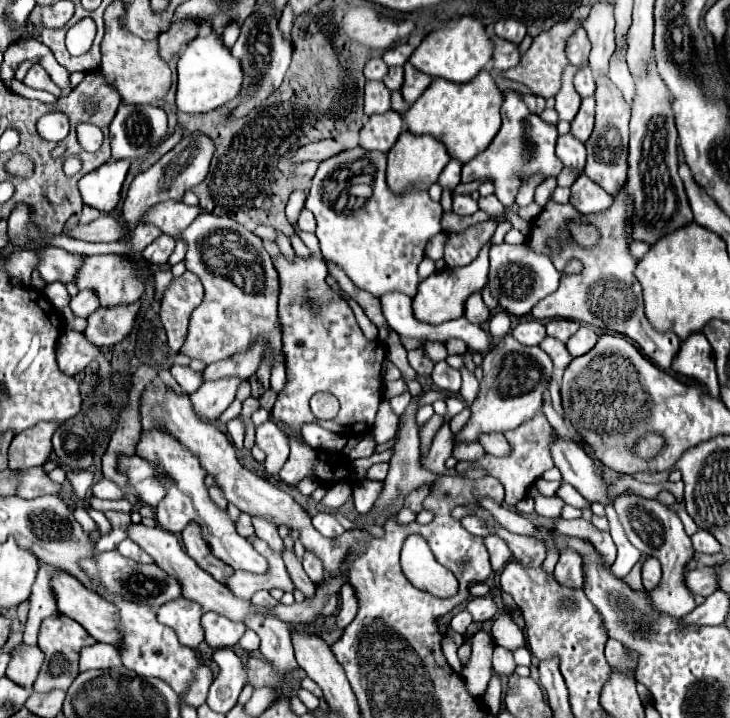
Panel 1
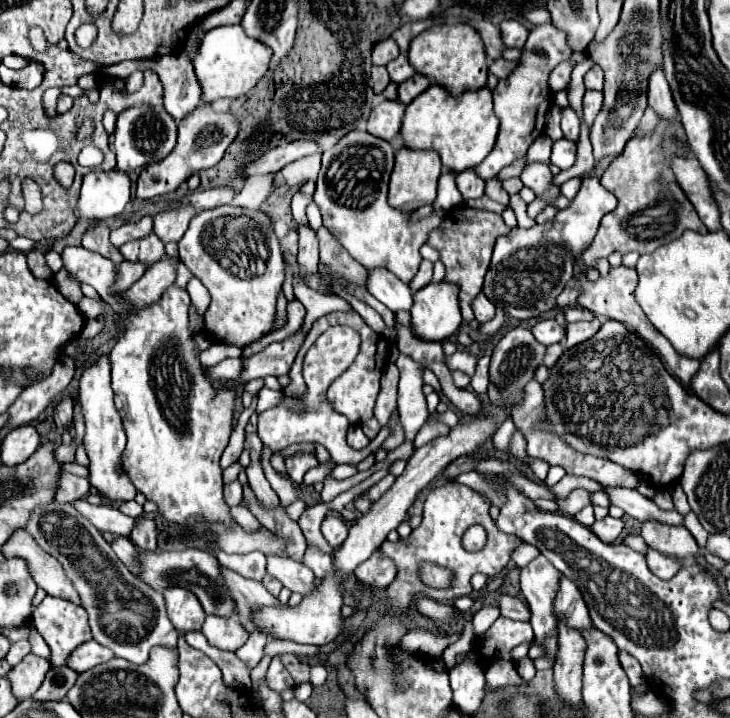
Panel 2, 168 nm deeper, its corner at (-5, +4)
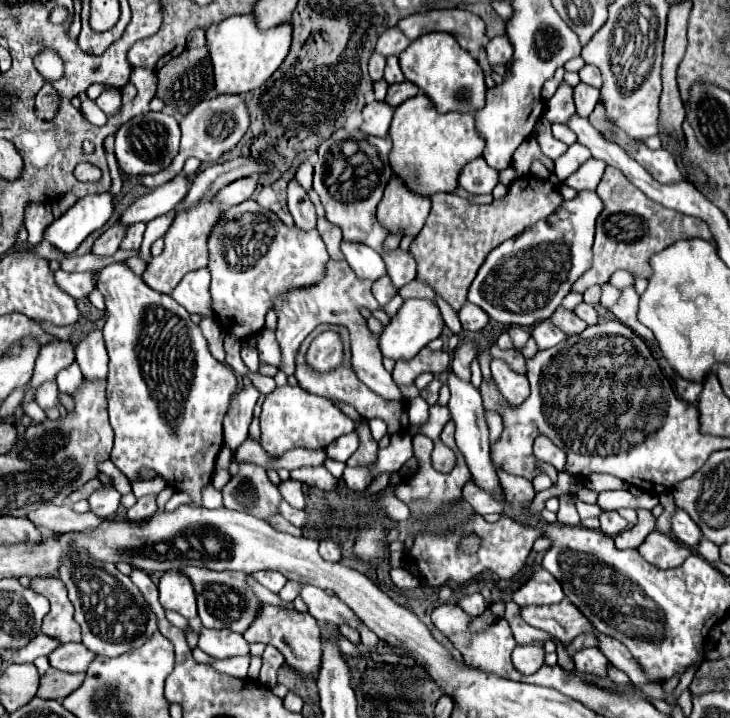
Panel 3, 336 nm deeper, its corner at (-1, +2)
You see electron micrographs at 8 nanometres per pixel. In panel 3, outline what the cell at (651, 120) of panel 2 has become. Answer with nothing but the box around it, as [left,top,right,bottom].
[566,159,606,191]

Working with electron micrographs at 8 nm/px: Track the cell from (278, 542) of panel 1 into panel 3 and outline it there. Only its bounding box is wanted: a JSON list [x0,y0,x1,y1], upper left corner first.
[224,385,260,451]

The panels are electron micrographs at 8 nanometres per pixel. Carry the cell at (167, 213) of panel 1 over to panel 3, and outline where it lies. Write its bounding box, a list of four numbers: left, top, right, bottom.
[218,177,258,207]

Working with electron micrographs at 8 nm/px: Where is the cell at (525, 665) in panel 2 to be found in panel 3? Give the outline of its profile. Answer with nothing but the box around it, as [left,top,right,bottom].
[512,643,544,675]

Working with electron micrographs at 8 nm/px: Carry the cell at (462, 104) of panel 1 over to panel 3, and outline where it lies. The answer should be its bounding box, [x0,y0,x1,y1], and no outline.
[390,95,484,197]

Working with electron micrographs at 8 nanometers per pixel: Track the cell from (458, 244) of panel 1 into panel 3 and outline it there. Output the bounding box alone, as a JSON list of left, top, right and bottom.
[412,173,564,311]

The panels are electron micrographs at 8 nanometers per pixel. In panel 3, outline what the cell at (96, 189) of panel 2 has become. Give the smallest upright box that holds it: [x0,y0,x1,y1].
[44,193,112,255]

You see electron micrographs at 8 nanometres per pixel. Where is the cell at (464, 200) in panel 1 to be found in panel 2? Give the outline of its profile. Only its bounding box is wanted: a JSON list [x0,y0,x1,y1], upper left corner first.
[456,169,484,201]

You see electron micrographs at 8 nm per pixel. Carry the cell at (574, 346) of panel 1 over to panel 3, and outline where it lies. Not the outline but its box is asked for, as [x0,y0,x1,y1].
[550,307,586,335]

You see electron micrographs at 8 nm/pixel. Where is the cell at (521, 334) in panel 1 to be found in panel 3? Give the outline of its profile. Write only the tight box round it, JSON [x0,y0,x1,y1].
[532,319,566,349]

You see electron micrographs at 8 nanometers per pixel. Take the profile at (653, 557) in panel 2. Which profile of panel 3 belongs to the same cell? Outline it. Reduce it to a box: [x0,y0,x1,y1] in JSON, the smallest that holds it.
[638,531,692,569]

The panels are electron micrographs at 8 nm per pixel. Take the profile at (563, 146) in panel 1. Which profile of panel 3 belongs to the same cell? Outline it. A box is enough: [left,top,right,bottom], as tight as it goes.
[544,81,576,123]

